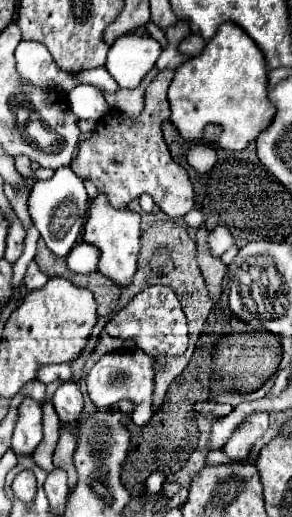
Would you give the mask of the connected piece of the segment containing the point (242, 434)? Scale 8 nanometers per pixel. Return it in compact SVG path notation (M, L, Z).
M256 411L250 417L246 417L232 433L232 437L226 441L222 451L228 455L228 463L246 463L250 461L250 451L254 443L264 435L268 427L268 413Z

